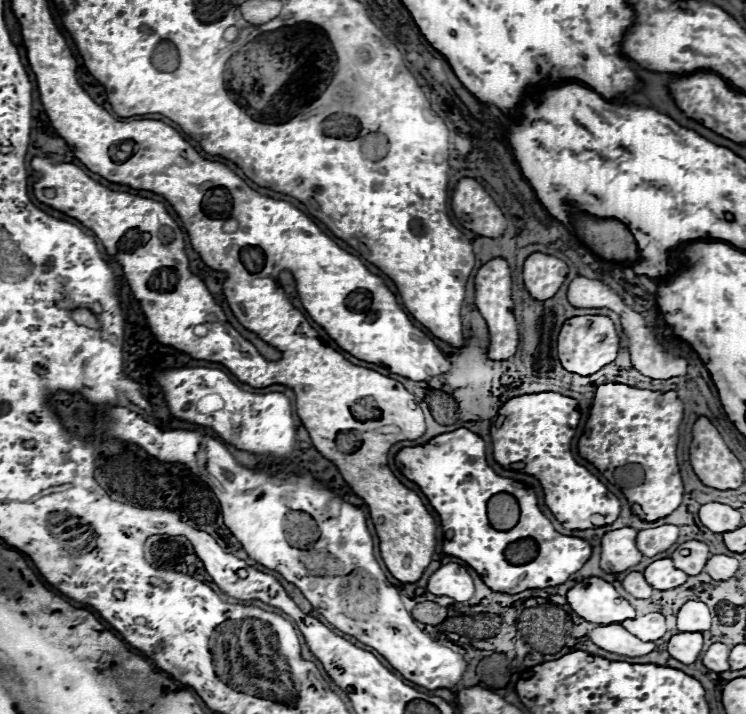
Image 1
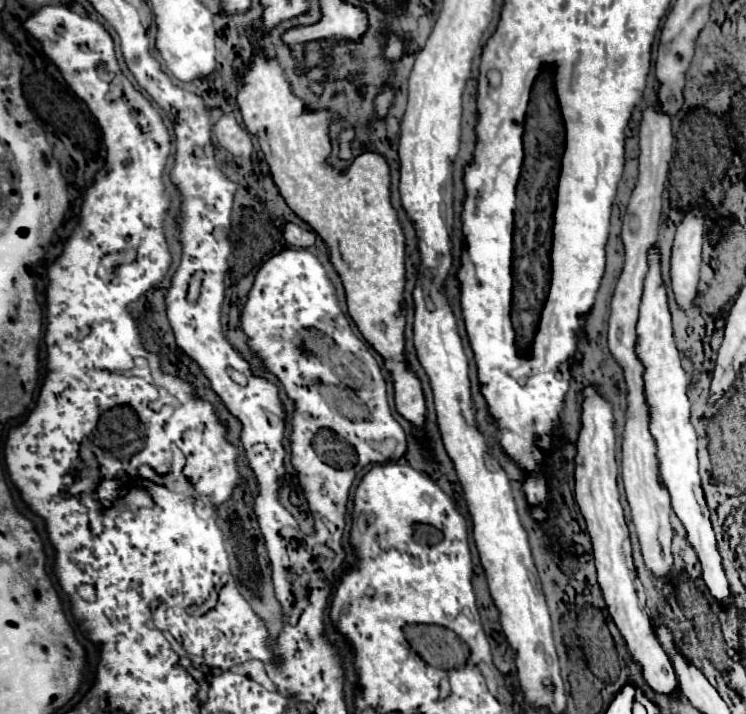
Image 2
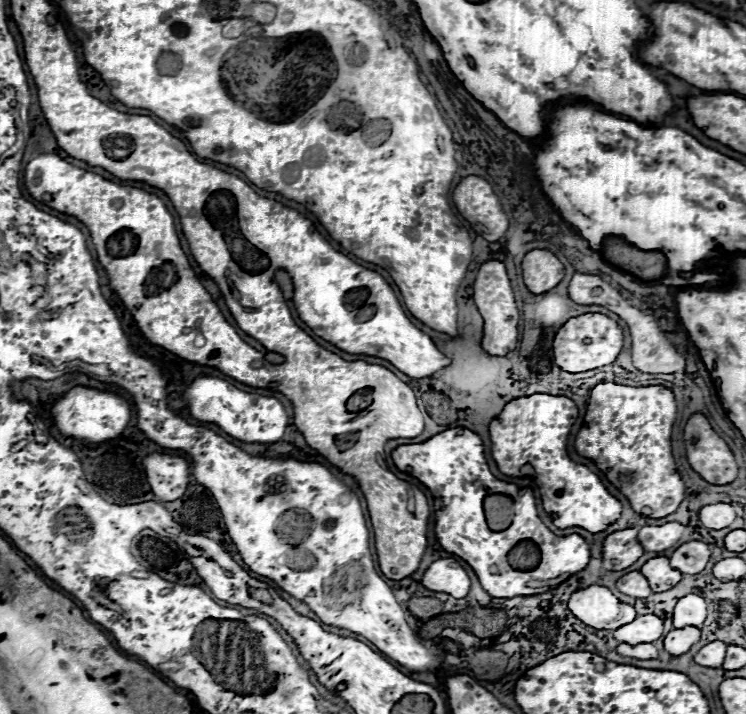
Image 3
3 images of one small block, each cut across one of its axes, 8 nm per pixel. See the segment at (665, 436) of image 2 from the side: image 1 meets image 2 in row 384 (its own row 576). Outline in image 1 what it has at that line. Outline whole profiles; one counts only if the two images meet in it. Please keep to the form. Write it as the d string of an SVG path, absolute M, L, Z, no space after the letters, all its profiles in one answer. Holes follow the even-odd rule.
M662 558L662 560L652 562L644 570L644 576L646 576L648 584L652 584L656 590L672 590L672 588L678 588L688 578L684 572L680 572L678 568L674 568L674 564L672 564L670 558Z

